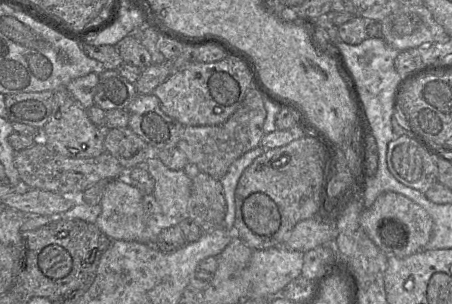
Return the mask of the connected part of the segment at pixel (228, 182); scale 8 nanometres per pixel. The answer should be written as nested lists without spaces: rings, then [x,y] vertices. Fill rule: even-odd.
[[[260,145],[236,159],[229,167],[227,173],[220,180],[224,189],[224,196],[226,201],[226,214],[224,219],[224,227],[228,231],[234,231],[235,222],[235,190],[238,181],[246,168],[248,168],[253,161],[259,157],[264,148]]]

